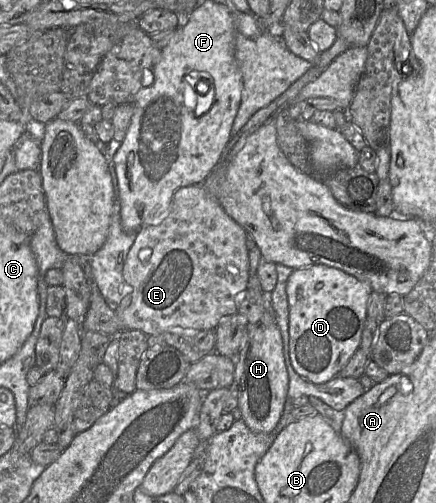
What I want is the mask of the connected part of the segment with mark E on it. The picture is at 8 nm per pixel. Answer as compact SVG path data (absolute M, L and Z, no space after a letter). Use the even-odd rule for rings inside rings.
M338 36L328 50L320 53L312 68L268 106L259 109L251 116L240 131L229 140L221 154L220 161L202 183L179 188L174 193L162 221L156 225L147 225L137 232L123 266L123 286L121 288L121 301L131 294L131 303L125 308L119 304L115 310L122 330L135 329L149 336L166 331L215 329L223 317L238 311L239 300L248 288L249 263L246 231L225 212L216 199L225 182L227 167L243 147L249 135L285 111L299 91L307 83L314 81L337 56L348 48L350 48L348 42Z

